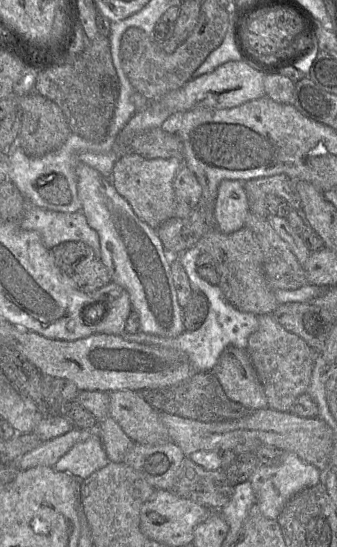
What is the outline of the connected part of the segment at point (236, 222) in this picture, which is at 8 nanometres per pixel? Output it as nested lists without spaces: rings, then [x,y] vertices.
[[[222,180],[214,204],[214,219],[218,230],[231,234],[245,227],[249,203],[244,182]]]

